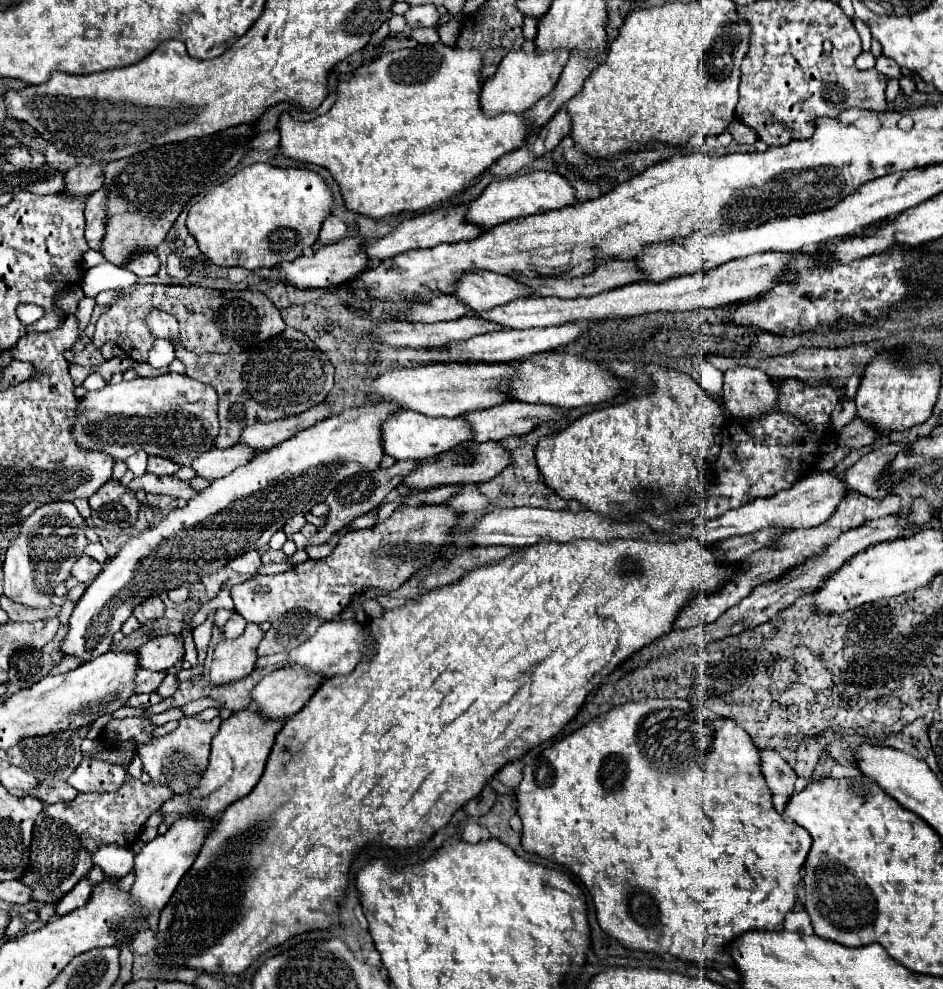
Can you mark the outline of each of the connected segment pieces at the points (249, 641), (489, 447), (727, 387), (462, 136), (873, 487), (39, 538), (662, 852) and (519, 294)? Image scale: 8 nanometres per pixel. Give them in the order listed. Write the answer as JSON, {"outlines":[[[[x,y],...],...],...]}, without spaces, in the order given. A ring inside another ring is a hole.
{"outlines":[[[[249,623],[241,637],[219,643],[213,653],[213,667],[211,667],[213,683],[223,685],[247,677],[255,669],[257,661],[255,651],[261,639],[263,639],[261,627]]],[[[485,441],[485,443],[465,443],[457,449],[451,449],[447,453],[429,457],[419,463],[419,467],[405,477],[405,483],[413,489],[425,489],[435,485],[465,485],[465,483],[483,483],[491,481],[495,475],[499,475],[505,467],[509,467],[513,461],[511,453],[503,449],[499,441]]],[[[735,367],[725,373],[723,405],[733,417],[759,419],[777,405],[777,387],[759,369]]],[[[437,43],[433,47],[427,47],[427,45],[419,45],[415,49],[399,49],[399,51],[393,51],[393,53],[385,53],[377,59],[373,59],[371,63],[365,63],[363,67],[359,67],[357,71],[353,73],[343,73],[339,75],[339,85],[337,85],[337,99],[333,103],[333,107],[325,113],[325,115],[319,115],[311,121],[295,121],[291,119],[287,113],[281,113],[279,117],[279,135],[281,135],[281,143],[279,143],[279,149],[285,157],[289,159],[295,159],[295,161],[301,161],[301,163],[311,163],[311,165],[319,165],[319,167],[325,167],[333,179],[337,181],[339,189],[341,189],[341,195],[343,195],[343,201],[345,201],[345,207],[353,213],[361,213],[365,217],[371,217],[371,219],[381,219],[381,217],[389,217],[389,215],[397,215],[401,211],[427,211],[429,207],[433,207],[435,203],[441,203],[441,201],[449,201],[453,195],[461,193],[465,189],[465,183],[479,177],[485,169],[489,169],[499,157],[503,157],[505,153],[511,153],[519,147],[523,147],[527,143],[527,137],[529,137],[529,131],[525,129],[525,119],[523,115],[515,115],[515,113],[503,113],[503,115],[497,115],[497,117],[489,117],[481,111],[481,105],[479,105],[479,93],[481,93],[481,55],[479,51],[475,49],[459,49],[459,47],[447,47],[443,43]]],[[[887,443],[879,449],[873,449],[871,453],[863,455],[855,465],[851,465],[845,471],[843,483],[849,489],[863,493],[867,497],[873,497],[873,499],[887,497],[891,493],[891,485],[889,483],[877,485],[877,481],[883,475],[883,471],[887,469],[887,465],[891,463],[891,459],[895,459],[895,455],[905,447],[907,445],[903,445],[903,443]]],[[[51,501],[37,507],[27,519],[23,519],[19,535],[5,551],[5,595],[23,605],[43,605],[47,601],[47,595],[53,593],[55,583],[67,583],[71,579],[71,567],[75,559],[83,555],[89,543],[85,537],[85,527],[87,521],[79,515],[77,507],[71,501]],[[65,551],[69,551],[69,559],[65,559]]],[[[647,699],[643,703],[625,703],[613,707],[603,717],[559,739],[553,747],[543,751],[545,757],[545,783],[537,783],[537,767],[527,763],[523,781],[517,791],[517,815],[523,821],[523,849],[527,853],[549,859],[573,875],[577,875],[589,889],[601,929],[615,937],[623,947],[645,953],[673,955],[689,963],[721,963],[733,965],[727,947],[735,937],[745,931],[777,931],[785,915],[797,903],[797,887],[801,881],[801,867],[811,849],[811,835],[793,821],[785,821],[769,799],[769,787],[761,773],[759,749],[753,745],[747,731],[737,723],[723,719],[707,709],[695,709],[685,699]]],[[[489,271],[465,273],[463,279],[455,285],[455,297],[467,303],[473,311],[489,311],[529,295],[531,289],[525,283]]]]}

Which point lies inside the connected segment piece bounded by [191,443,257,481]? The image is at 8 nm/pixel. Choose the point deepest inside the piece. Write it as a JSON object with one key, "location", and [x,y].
{"location":[217,463]}

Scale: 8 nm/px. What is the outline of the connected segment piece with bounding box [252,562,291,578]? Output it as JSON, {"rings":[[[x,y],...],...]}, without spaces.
{"rings":[[[280,563],[280,564],[268,564],[268,565],[261,565],[261,567],[257,570],[256,574],[253,575],[252,578],[258,575],[271,575],[277,574],[287,571],[291,568],[290,563]]]}

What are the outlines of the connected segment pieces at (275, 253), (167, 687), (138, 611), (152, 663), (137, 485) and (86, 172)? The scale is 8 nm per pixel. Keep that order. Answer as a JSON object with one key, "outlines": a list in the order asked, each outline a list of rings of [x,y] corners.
{"outlines":[[[[255,163],[237,171],[231,179],[217,185],[201,201],[197,201],[187,215],[187,229],[195,237],[203,255],[221,267],[277,267],[281,261],[297,259],[303,249],[311,247],[321,231],[325,217],[331,213],[331,191],[317,173],[309,169],[281,169],[267,163]]],[[[167,675],[167,679],[161,683],[161,687],[157,689],[157,693],[161,697],[171,697],[175,691],[179,689],[179,681],[175,679],[175,675]]],[[[151,597],[151,599],[143,601],[143,603],[137,605],[135,611],[133,611],[133,615],[139,619],[141,625],[161,619],[163,613],[165,613],[165,605],[163,605],[163,601],[161,601],[159,597]]],[[[177,635],[155,637],[137,649],[137,659],[143,669],[165,671],[173,667],[179,659],[183,659],[185,647],[183,639]]],[[[143,475],[143,477],[135,477],[129,485],[131,491],[137,489],[145,489],[145,493],[159,493],[159,495],[171,495],[175,499],[183,499],[189,501],[193,499],[199,491],[195,491],[189,481],[181,481],[177,477],[155,477],[155,475]]],[[[93,163],[91,167],[79,165],[65,173],[65,195],[75,197],[89,197],[97,189],[103,187],[103,165]]]]}

